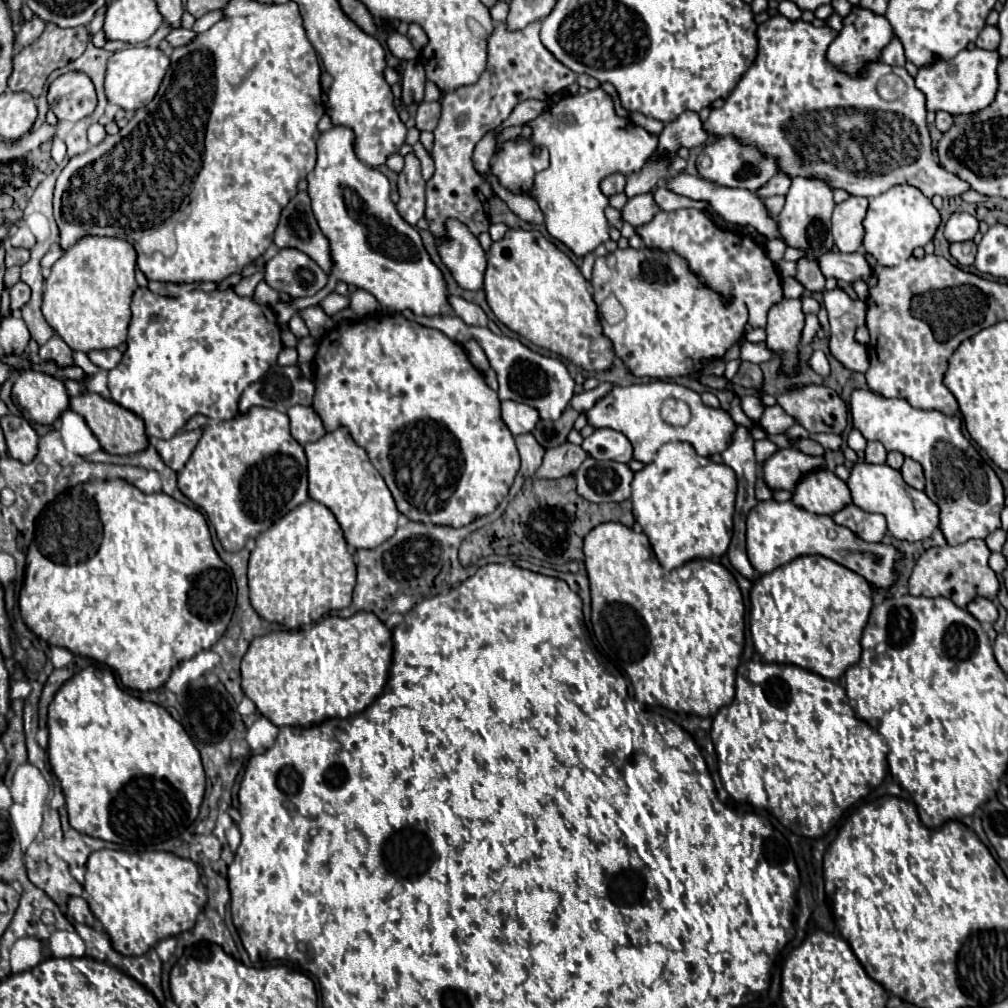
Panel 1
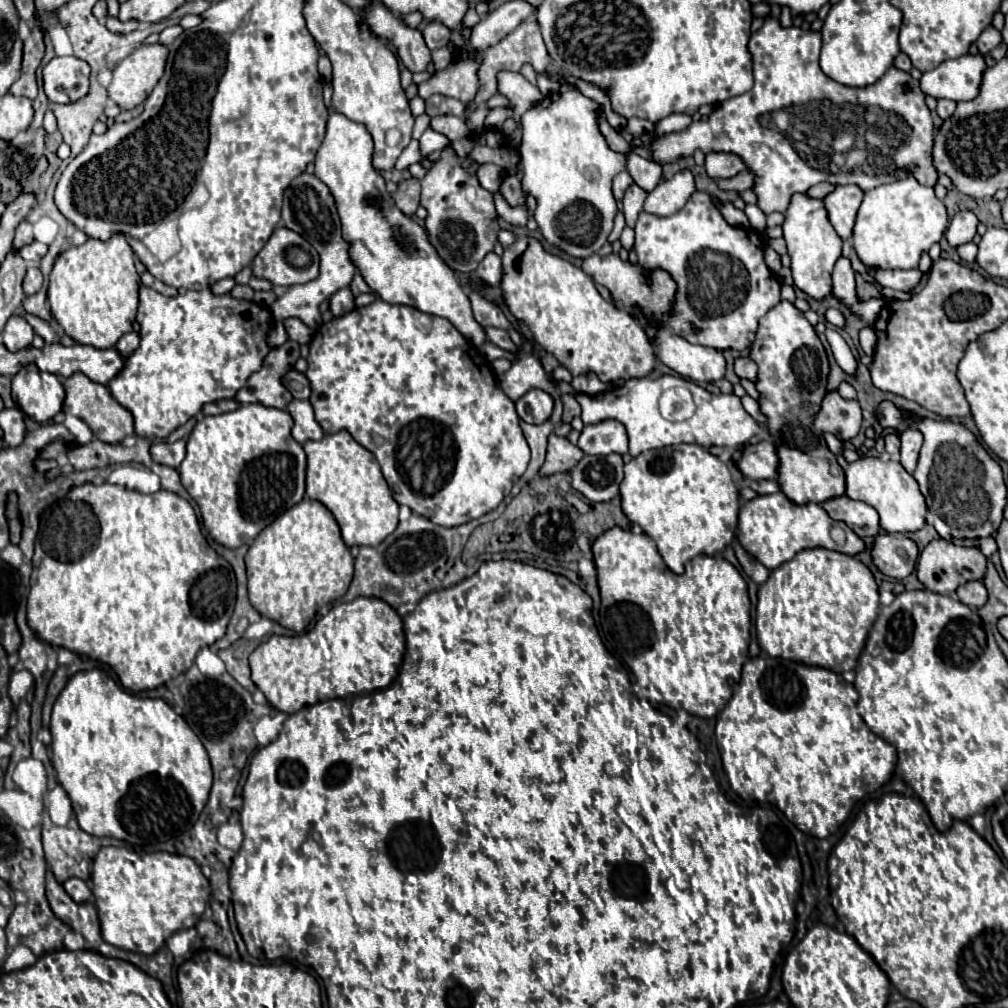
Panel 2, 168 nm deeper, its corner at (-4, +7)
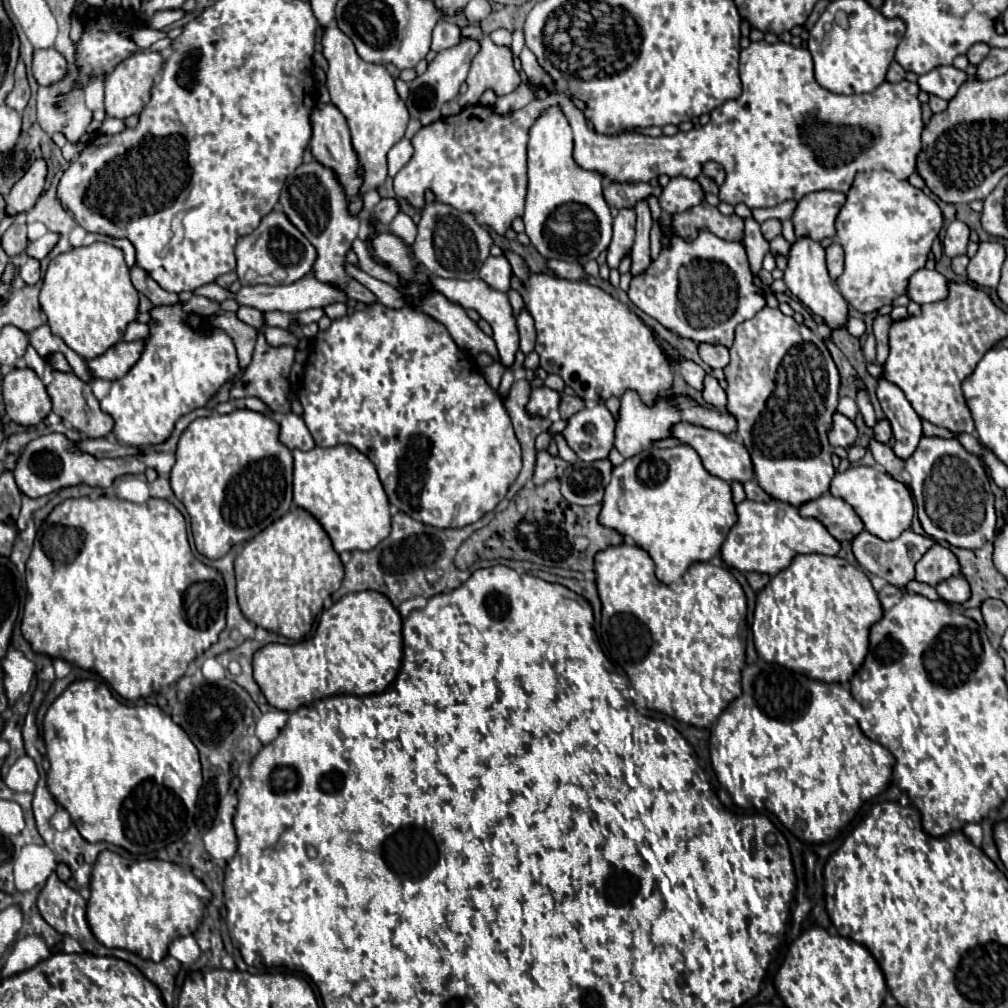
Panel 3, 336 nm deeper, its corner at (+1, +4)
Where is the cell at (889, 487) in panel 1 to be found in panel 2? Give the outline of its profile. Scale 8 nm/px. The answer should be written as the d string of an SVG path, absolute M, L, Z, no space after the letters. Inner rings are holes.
M876 456L858 458L846 470L846 496L874 506L880 514L880 526L890 534L916 532L926 524L926 500L922 498L914 476L908 474L900 462Z

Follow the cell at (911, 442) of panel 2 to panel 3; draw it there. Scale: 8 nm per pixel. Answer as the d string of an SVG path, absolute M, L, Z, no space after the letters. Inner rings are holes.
M883 375L877 379L877 399L893 427L893 451L897 457L907 459L923 437L921 419L907 401L905 393L901 393L901 389L897 389L891 381L885 381Z

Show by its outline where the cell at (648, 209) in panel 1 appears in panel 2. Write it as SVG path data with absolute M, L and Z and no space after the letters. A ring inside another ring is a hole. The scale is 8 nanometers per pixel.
M682 170L672 180L662 180L644 200L644 212L654 216L670 216L678 212L690 194L694 192L694 178L692 172Z

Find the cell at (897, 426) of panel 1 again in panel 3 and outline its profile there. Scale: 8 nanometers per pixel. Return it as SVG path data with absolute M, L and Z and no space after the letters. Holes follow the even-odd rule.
M923 437L915 453L905 461L911 475L911 493L923 531L937 543L961 549L979 549L995 537L995 497L981 461L967 453L957 439Z

